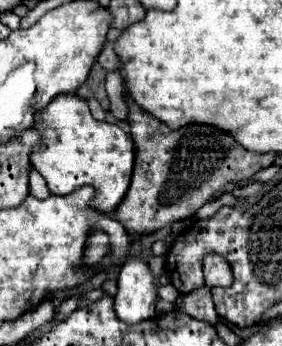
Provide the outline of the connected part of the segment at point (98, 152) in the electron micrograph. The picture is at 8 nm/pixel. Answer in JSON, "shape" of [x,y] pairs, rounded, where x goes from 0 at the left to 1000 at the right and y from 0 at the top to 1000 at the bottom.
{"shape":[[[206,275],[184,286],[184,298],[128,332],[128,367],[142,384],[156,384],[156,419],[128,425],[113,442],[113,477],[121,488],[163,517],[170,546],[191,564],[241,564],[298,535],[340,540],[340,575],[326,592],[369,616],[404,616],[411,598],[433,587],[461,517],[468,517],[468,488],[475,488],[475,408],[461,390],[447,390],[418,361],[383,355],[383,350],[340,350],[312,315],[312,298],[270,275]]]}

